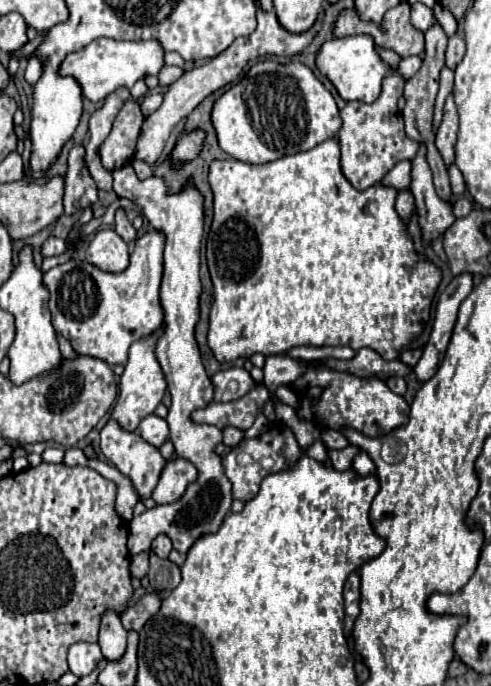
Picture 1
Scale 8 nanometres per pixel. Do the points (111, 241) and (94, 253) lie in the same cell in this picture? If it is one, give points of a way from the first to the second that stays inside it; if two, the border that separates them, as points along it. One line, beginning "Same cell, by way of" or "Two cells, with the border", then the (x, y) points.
Same cell, by way of (100, 246)

